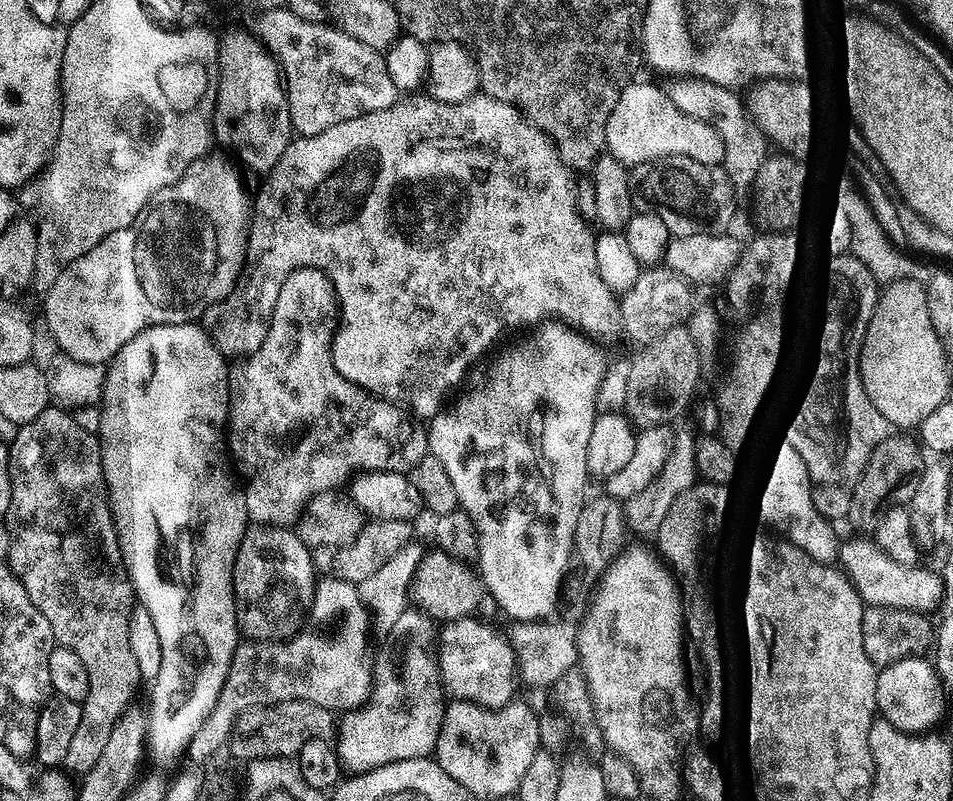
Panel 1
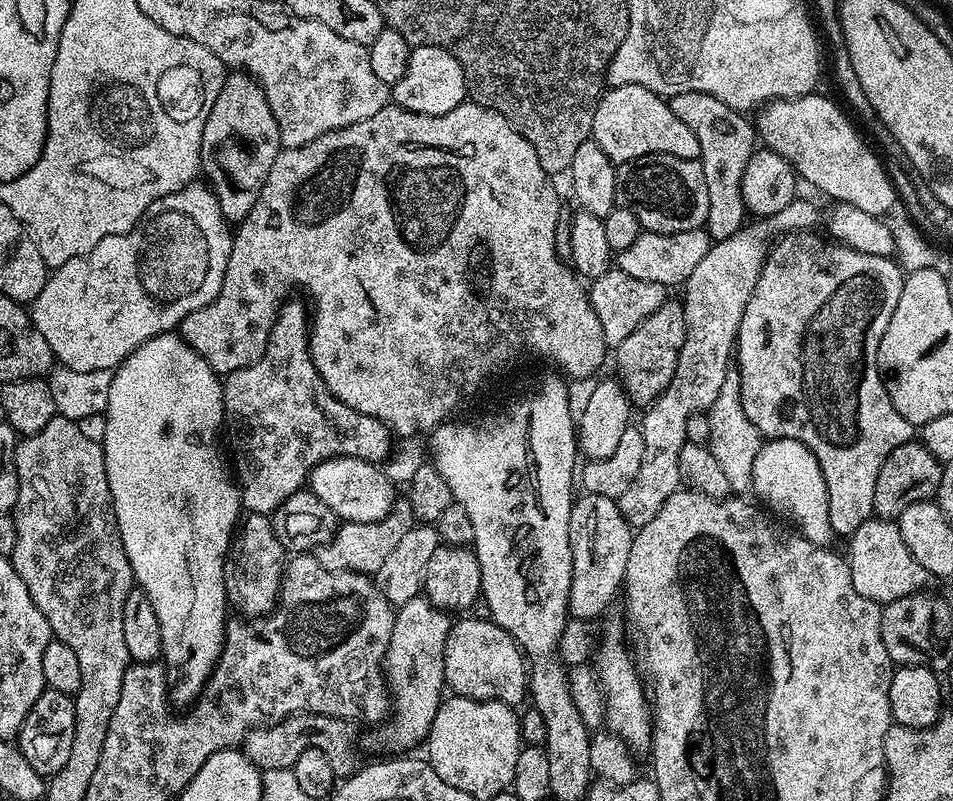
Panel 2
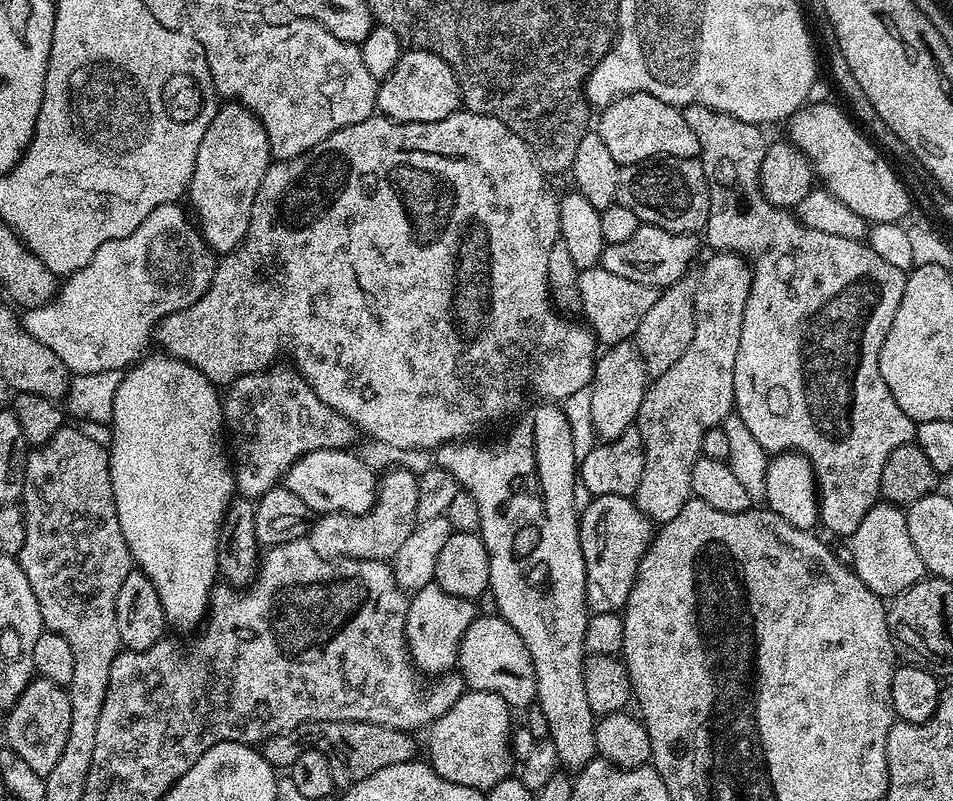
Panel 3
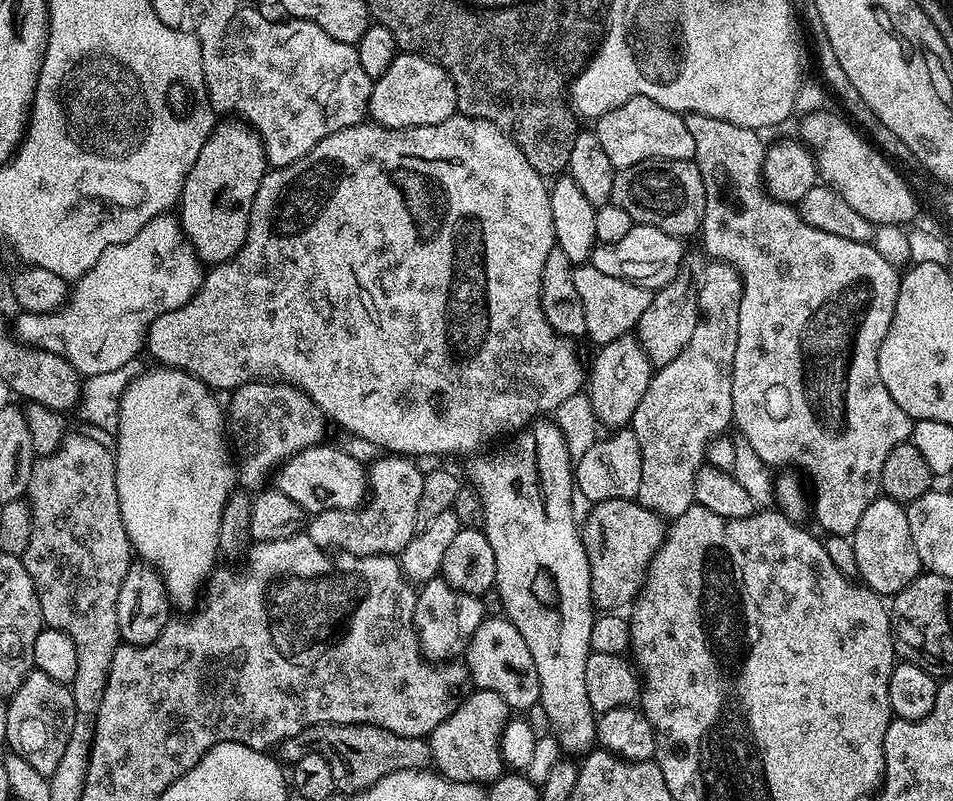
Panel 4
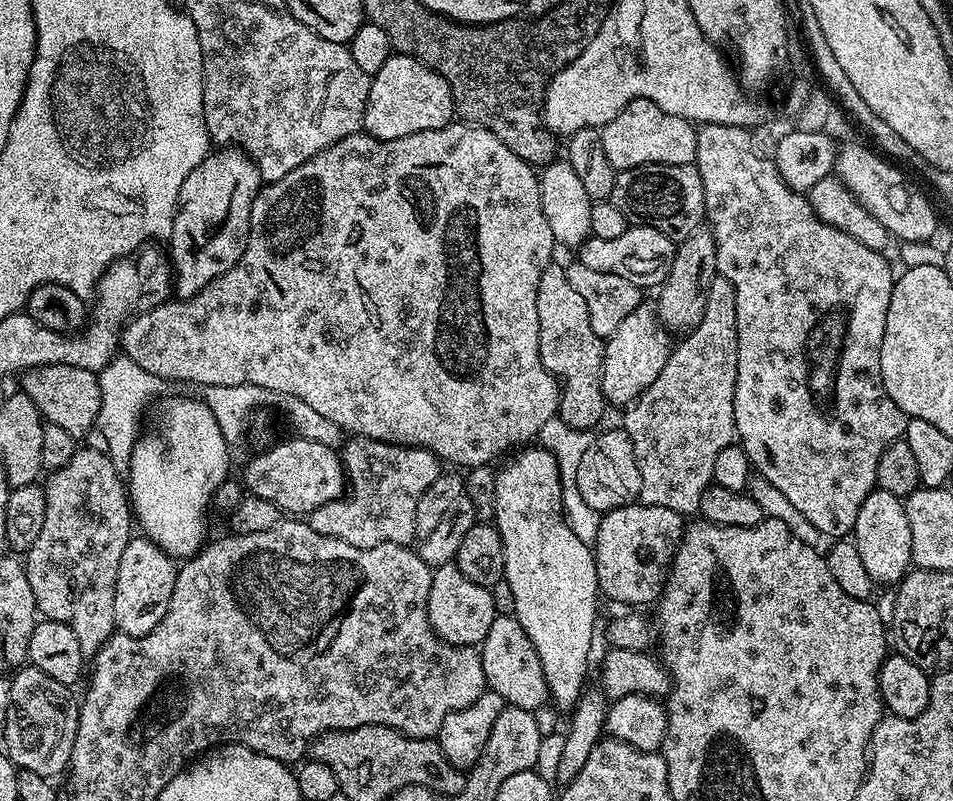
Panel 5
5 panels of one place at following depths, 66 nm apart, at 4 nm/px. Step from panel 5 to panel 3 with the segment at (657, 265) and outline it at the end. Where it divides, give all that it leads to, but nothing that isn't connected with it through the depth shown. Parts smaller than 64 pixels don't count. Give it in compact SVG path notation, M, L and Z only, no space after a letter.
M640 226L626 242L605 244L599 267L621 278L630 278L630 282L642 282L651 288L663 290L689 275L688 267L696 256L696 240L697 237L692 234Z

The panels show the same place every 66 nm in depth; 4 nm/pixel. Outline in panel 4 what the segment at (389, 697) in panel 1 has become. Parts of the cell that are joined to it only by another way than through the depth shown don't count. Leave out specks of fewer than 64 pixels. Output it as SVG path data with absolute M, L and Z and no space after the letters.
M443 578L423 581L416 593L416 627L420 634L420 647L433 661L448 662L459 657L456 655L467 649L485 618L486 605L481 597L466 594Z

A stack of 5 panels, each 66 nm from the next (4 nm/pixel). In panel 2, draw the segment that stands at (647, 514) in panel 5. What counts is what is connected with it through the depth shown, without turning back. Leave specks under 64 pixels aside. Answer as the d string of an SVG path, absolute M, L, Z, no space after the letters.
M584 494L575 501L572 507L572 514L570 516L570 546L571 546L571 558L572 558L572 578L571 578L571 592L568 599L568 611L569 615L580 622L590 622L594 615L600 615L612 602L612 598L618 596L623 589L623 583L625 578L626 564L629 561L630 546L632 545L632 527L625 520L625 516L621 514L619 503L611 496L606 495L590 495Z

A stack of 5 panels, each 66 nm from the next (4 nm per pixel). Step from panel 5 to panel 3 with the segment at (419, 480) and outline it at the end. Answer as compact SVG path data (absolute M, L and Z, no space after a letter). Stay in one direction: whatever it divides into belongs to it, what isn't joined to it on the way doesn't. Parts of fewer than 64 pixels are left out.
M389 468L379 477L376 505L369 512L355 516L345 512L326 512L311 525L306 539L322 558L327 560L391 561L398 554L398 546L410 538L418 523L418 476L406 468Z

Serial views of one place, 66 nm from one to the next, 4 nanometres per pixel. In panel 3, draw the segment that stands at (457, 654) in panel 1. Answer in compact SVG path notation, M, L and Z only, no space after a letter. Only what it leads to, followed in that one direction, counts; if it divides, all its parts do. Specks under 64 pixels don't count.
M498 614L491 615L477 615L476 621L466 630L460 643L459 675L464 677L465 685L471 691L493 692L508 703L509 709L524 710L536 698L536 675L534 674L534 662L530 658L530 650L526 650L526 642L522 642L522 638L518 638L518 630L514 630L514 626L510 626Z

